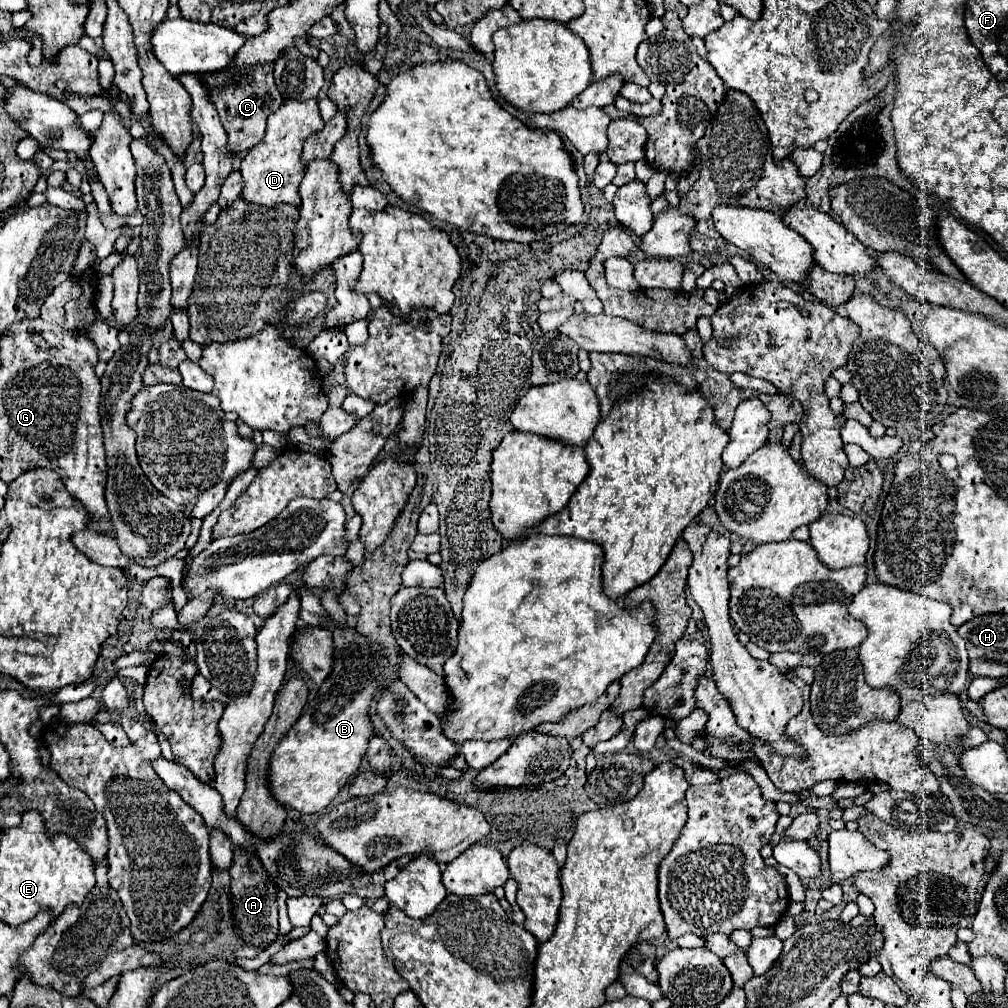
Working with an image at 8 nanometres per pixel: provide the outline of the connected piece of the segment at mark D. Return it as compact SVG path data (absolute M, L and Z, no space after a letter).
M287 100L281 104L281 108L269 116L265 138L251 148L245 158L241 158L239 172L243 176L243 194L241 198L251 204L275 208L279 204L301 204L299 196L299 184L303 180L305 168L301 164L301 150L303 142L313 136L315 132L321 132L323 118L319 114L317 100Z

